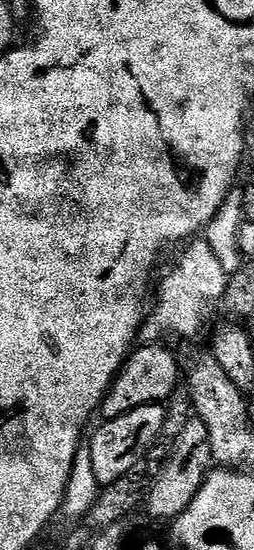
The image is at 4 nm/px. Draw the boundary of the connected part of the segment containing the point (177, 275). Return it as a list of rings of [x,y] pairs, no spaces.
[[[193,240],[184,247],[185,262],[181,262],[161,282],[161,310],[148,315],[139,331],[145,344],[161,344],[165,338],[193,338],[205,326],[205,317],[212,312],[225,295],[230,275],[225,274],[205,240]]]

